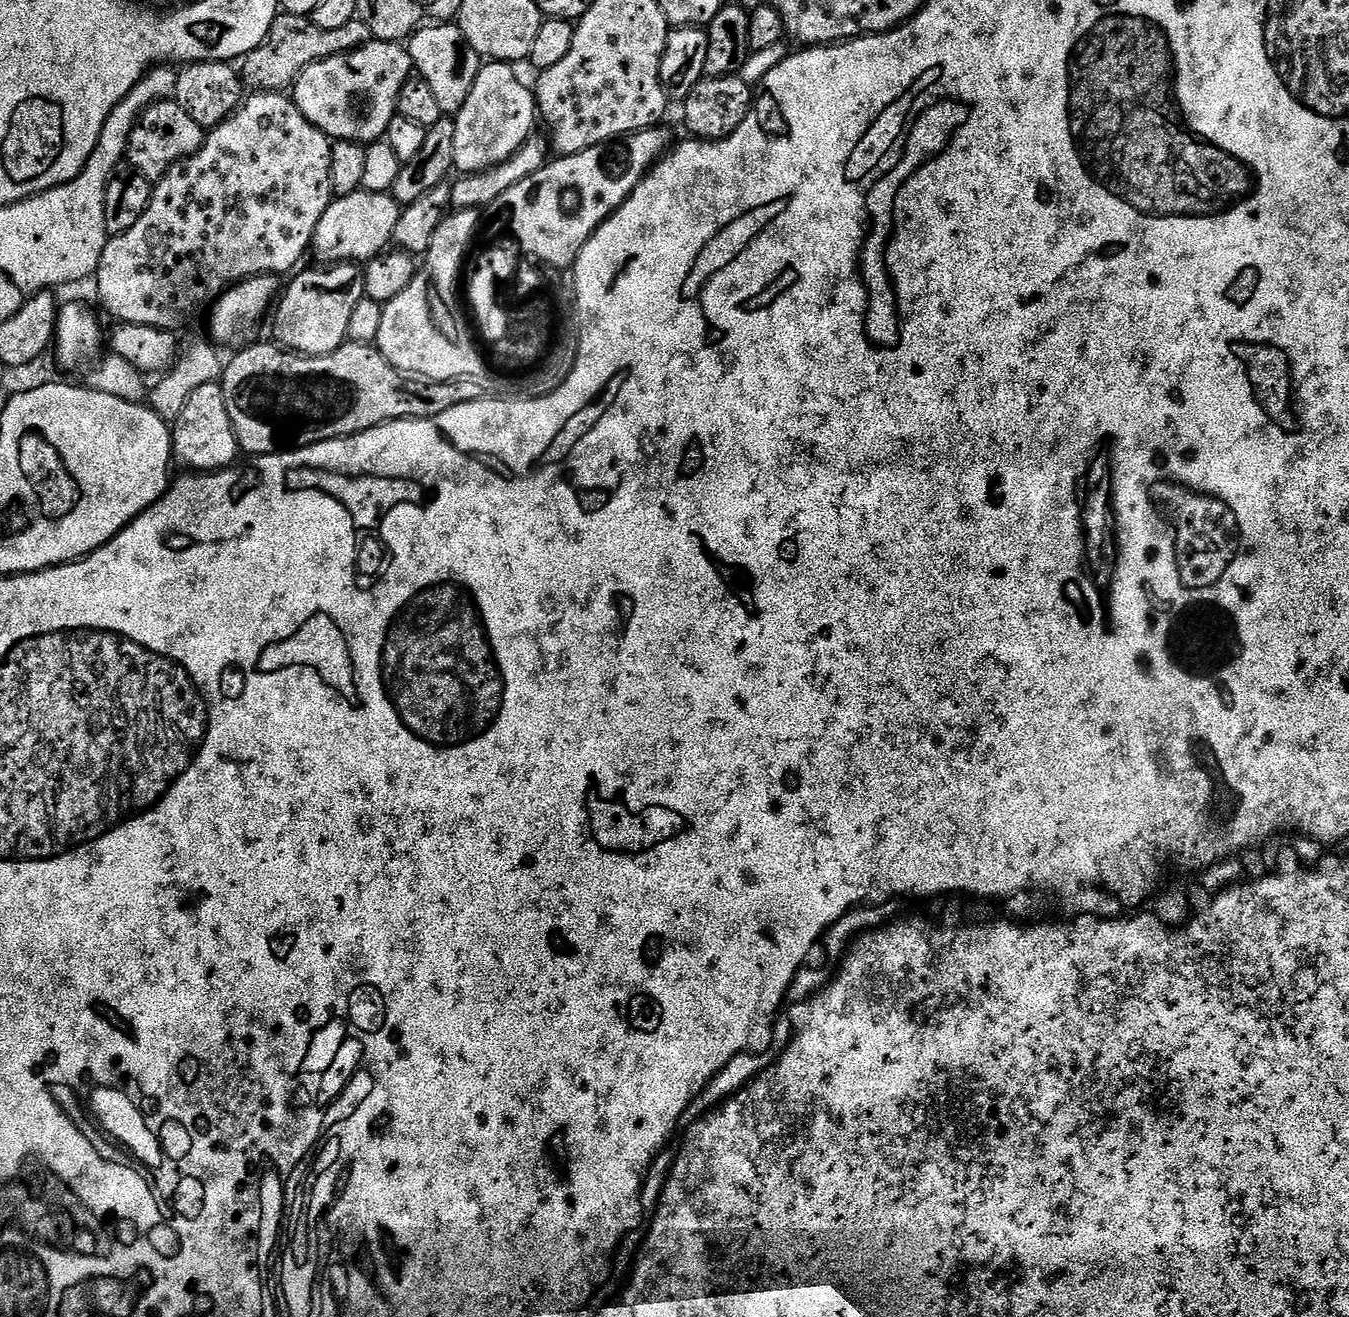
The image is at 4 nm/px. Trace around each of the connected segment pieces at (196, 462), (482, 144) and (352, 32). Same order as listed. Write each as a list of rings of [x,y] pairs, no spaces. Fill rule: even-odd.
[[[219,383],[198,386],[198,390],[190,394],[190,402],[186,402],[186,410],[182,410],[180,417],[171,425],[171,432],[175,463],[185,464],[188,467],[185,469],[193,473],[218,472],[237,463],[240,444],[236,440],[234,426],[226,410],[224,390]]]
[[[488,62],[481,67],[478,78],[474,78],[474,86],[470,90],[470,98],[466,98],[466,102],[462,106],[460,112],[455,113],[454,119],[456,122],[456,129],[454,130],[454,168],[457,173],[467,174],[469,172],[485,172],[491,168],[496,168],[502,162],[506,162],[511,156],[518,151],[518,149],[526,143],[526,141],[534,135],[535,124],[538,124],[538,109],[536,106],[536,97],[533,89],[528,88],[520,81],[520,76],[516,73],[517,69],[511,64],[502,64],[499,62]]]
[[[277,15],[270,26],[270,34],[263,44],[259,44],[249,56],[243,57],[242,79],[249,89],[258,92],[284,92],[291,89],[304,68],[316,64],[319,60],[328,60],[360,48],[373,39],[370,26],[358,18],[346,22],[338,30],[322,30],[306,16]]]

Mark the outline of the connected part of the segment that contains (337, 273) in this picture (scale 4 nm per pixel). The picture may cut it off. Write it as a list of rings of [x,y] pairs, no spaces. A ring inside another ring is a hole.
[[[359,263],[315,267],[305,272],[297,271],[296,281],[283,289],[274,308],[276,321],[272,324],[272,332],[276,335],[275,343],[289,352],[299,352],[301,356],[325,356],[338,350],[348,340],[354,306],[365,299],[364,269]]]

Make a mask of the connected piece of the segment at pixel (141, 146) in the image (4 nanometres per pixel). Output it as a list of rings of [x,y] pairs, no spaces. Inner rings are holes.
[[[175,99],[163,100],[147,108],[134,126],[128,143],[127,163],[131,171],[142,174],[147,180],[153,182],[161,180],[170,170],[170,166],[174,166],[180,160],[190,158],[203,146],[205,135],[206,129],[198,126],[198,122],[194,122],[194,118],[190,118],[190,114],[186,114],[186,110],[182,110],[182,106],[178,106]]]

